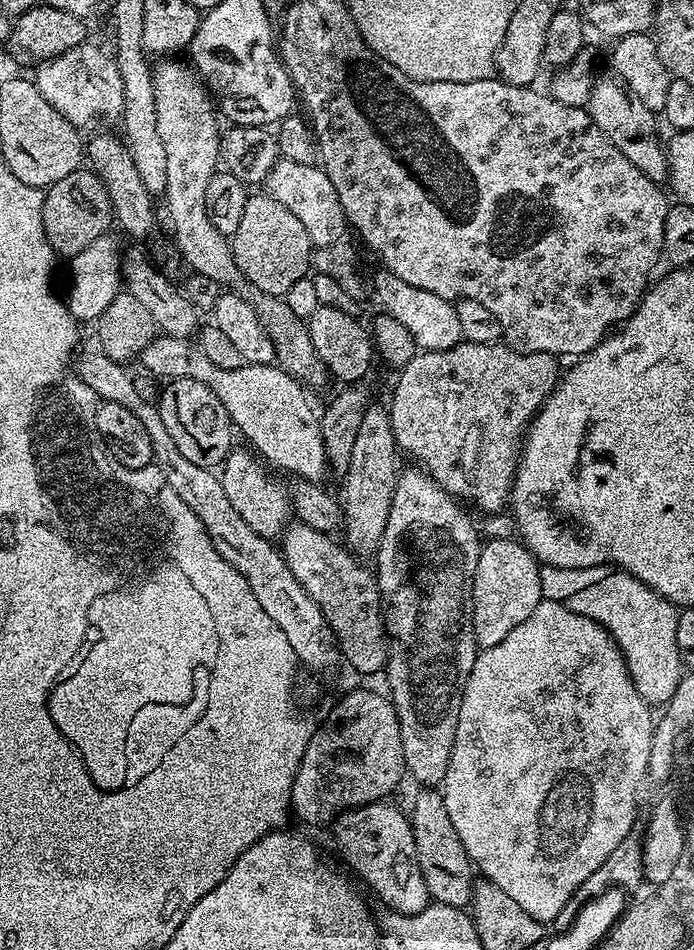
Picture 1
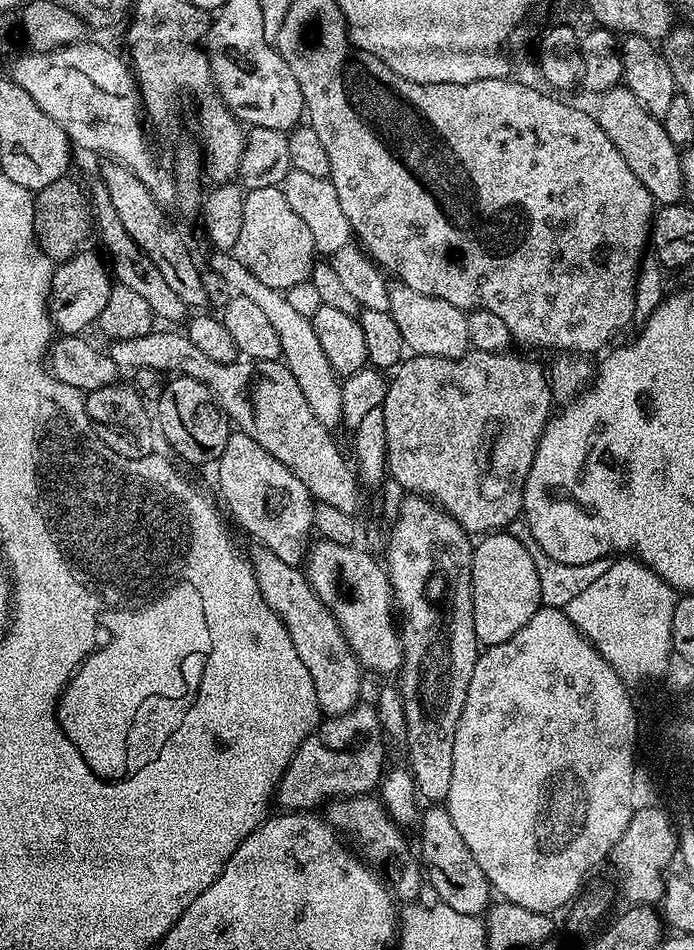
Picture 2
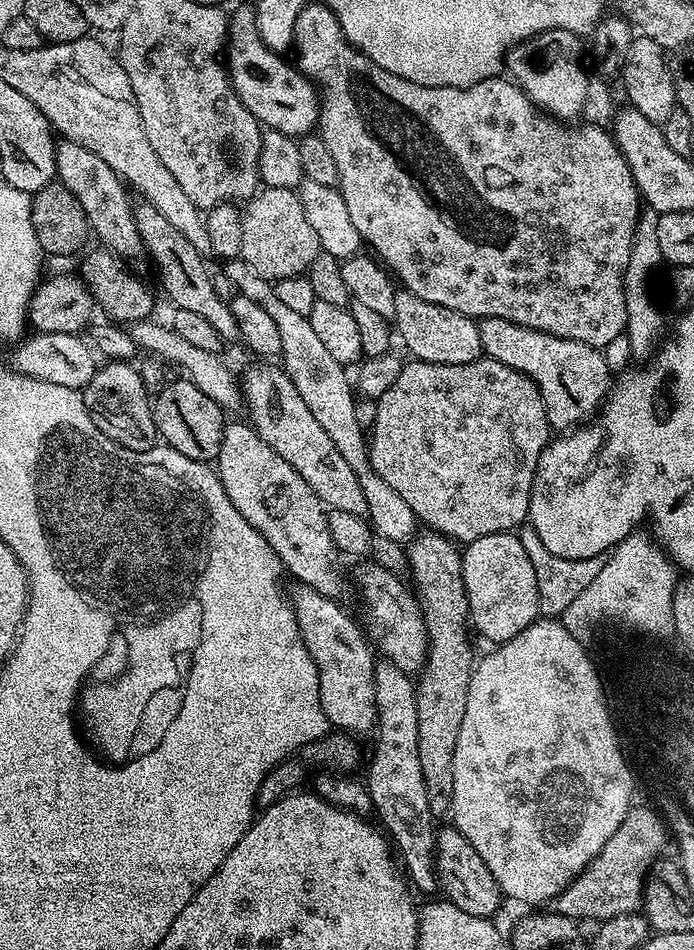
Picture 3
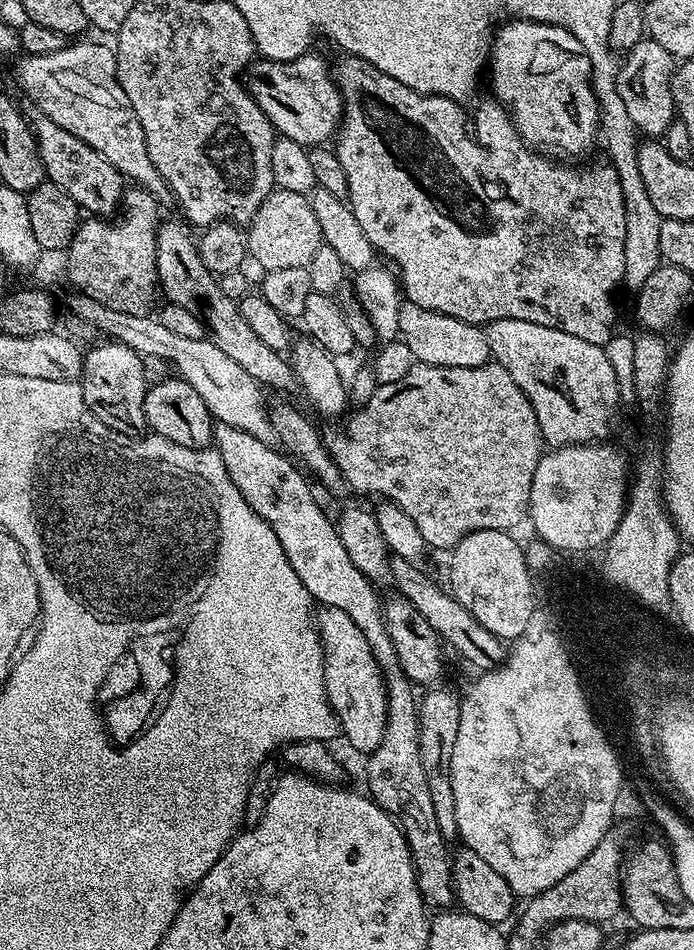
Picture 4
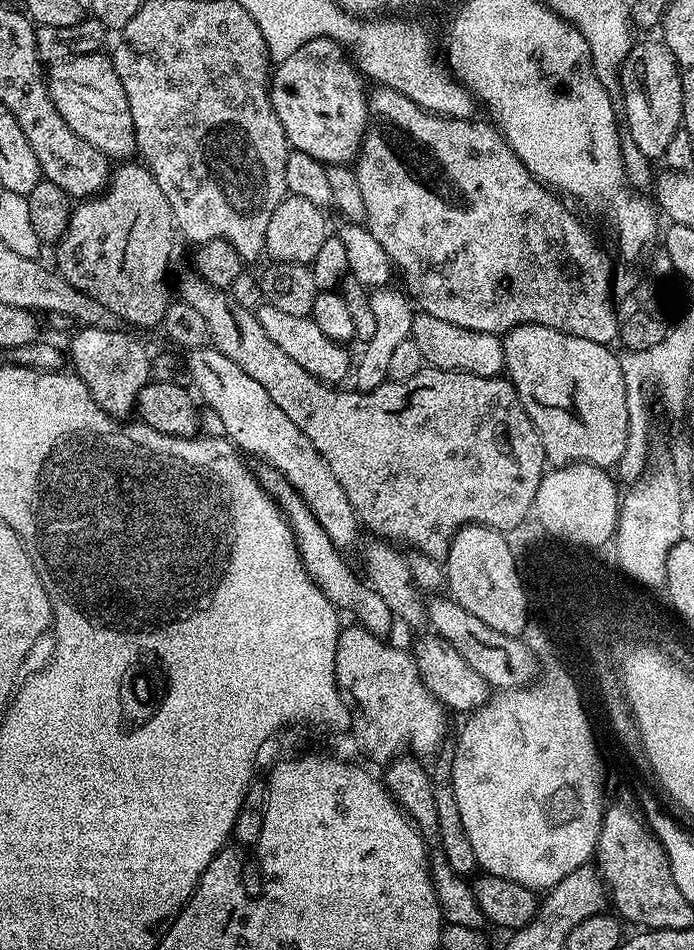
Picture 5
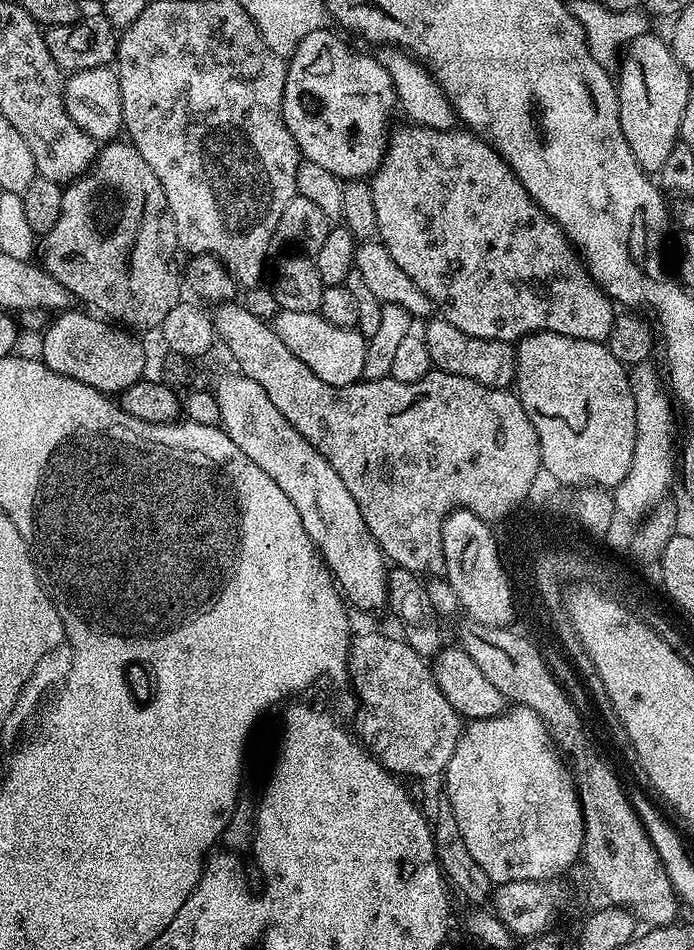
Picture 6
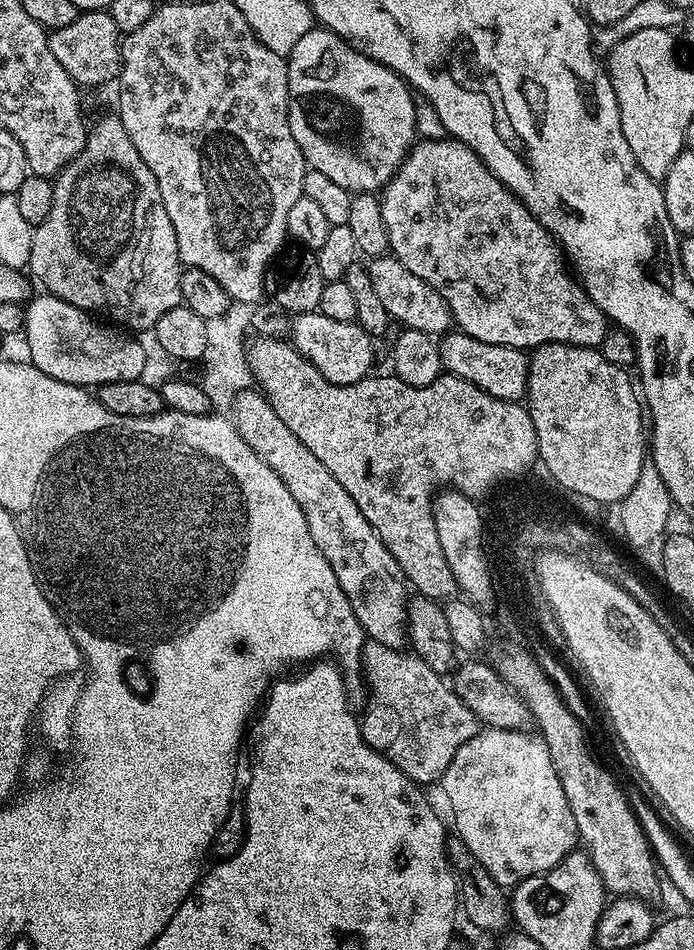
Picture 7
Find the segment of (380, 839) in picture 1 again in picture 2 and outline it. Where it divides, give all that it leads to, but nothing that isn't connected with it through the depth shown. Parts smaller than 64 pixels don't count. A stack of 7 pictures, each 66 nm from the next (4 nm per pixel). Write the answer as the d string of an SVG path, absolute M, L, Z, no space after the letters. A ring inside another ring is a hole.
M379 795L333 798L327 801L322 815L333 828L343 833L345 837L353 836L364 847L363 859L373 869L382 873L383 879L397 901L412 902L419 897L416 895L420 892L420 884L422 888L422 865L414 855L413 849L412 852L408 849L408 840L404 837L407 835L392 821Z

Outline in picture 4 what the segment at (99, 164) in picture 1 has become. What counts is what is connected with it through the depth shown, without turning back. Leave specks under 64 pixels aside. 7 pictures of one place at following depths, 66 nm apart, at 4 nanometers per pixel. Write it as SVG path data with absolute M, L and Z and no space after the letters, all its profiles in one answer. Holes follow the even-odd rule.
M165 219L156 231L156 279L163 299L190 310L190 314L201 316L207 335L216 343L218 350L234 358L234 362L238 362L238 366L242 366L242 370L246 370L246 374L250 374L250 378L257 380L265 389L277 388L284 392L288 387L293 387L291 363L281 353L270 350L270 346L266 346L266 342L262 342L254 330L250 330L246 318L242 318L237 301L222 294L219 279L206 270L206 266L202 266L202 258L196 249L197 241L187 232L189 229L180 224Z

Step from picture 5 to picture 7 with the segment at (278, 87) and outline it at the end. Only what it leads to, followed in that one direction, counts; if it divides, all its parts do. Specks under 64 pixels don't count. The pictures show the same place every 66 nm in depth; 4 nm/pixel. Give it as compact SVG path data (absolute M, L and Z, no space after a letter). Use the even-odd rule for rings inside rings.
M314 26L309 32L302 34L302 38L298 38L294 50L288 53L286 59L288 62L288 93L290 94L290 134L294 134L294 142L298 142L304 155L305 164L311 171L326 174L326 178L338 182L338 186L342 186L353 194L357 192L379 193L394 178L394 174L408 156L409 150L418 140L416 131L417 101L412 100L413 89L394 70L390 70L384 64L379 64L376 60L371 60L366 53L359 52L358 49L347 44L338 34L334 34L323 26Z

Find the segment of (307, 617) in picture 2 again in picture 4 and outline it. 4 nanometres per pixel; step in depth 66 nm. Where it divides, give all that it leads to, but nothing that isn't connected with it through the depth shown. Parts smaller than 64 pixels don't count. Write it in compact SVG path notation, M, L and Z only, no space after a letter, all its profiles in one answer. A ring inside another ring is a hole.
M324 606L315 613L314 619L324 651L324 685L328 704L338 718L343 739L348 739L348 744L354 751L370 754L378 746L378 742L382 742L382 732L386 730L388 691L384 689L384 671L378 666L362 630L358 630L358 626L354 626L352 619L347 614L342 614L342 610Z

